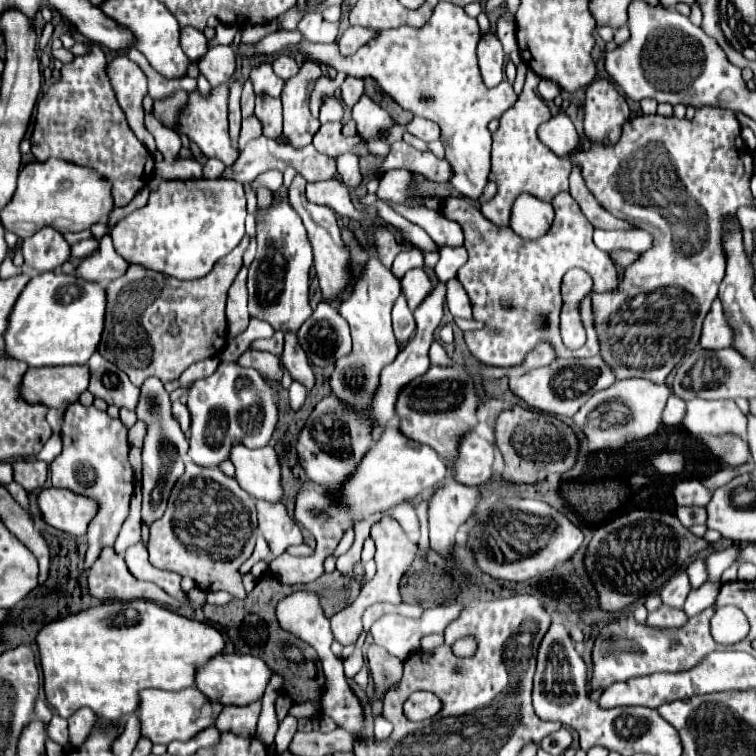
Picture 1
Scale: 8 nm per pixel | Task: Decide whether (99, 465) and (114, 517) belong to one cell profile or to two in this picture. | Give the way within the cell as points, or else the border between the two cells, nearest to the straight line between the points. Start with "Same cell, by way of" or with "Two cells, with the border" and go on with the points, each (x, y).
Same cell, by way of (117, 514)

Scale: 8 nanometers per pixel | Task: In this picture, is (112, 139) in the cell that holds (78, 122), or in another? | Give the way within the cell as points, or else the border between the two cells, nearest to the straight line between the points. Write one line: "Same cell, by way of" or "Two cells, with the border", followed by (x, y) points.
Same cell, by way of (96, 128)

